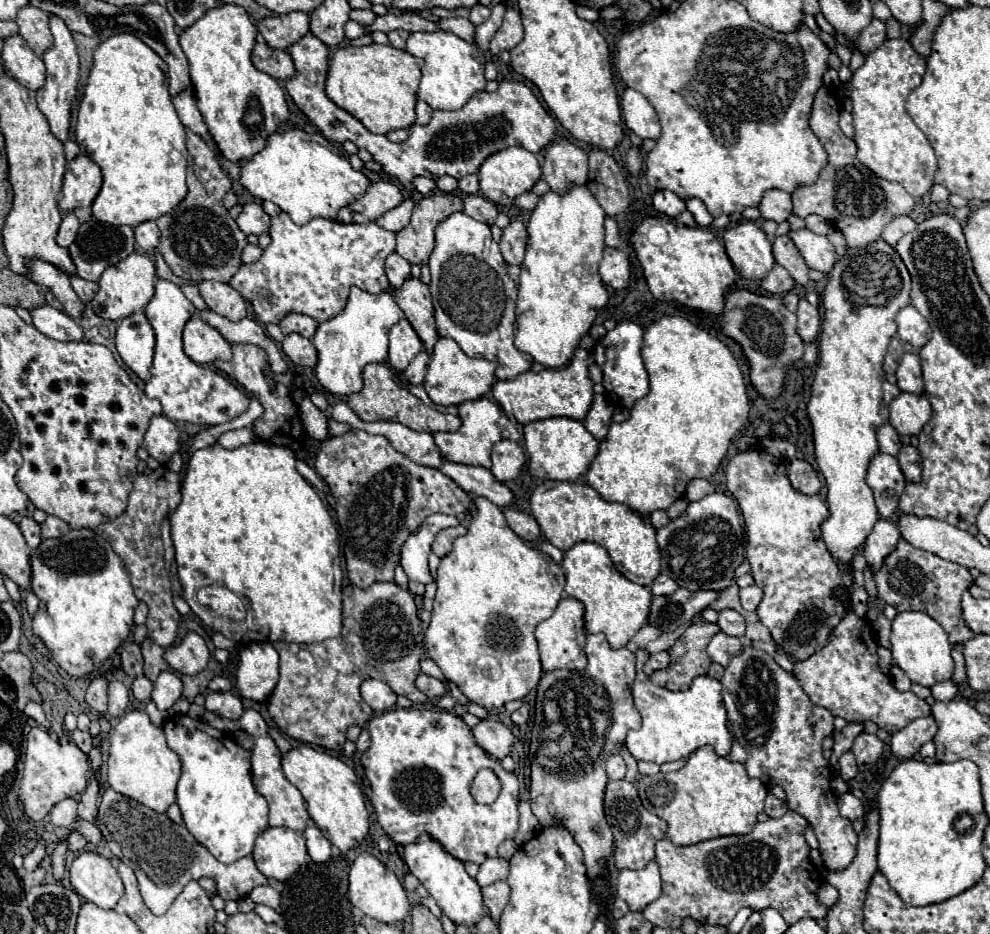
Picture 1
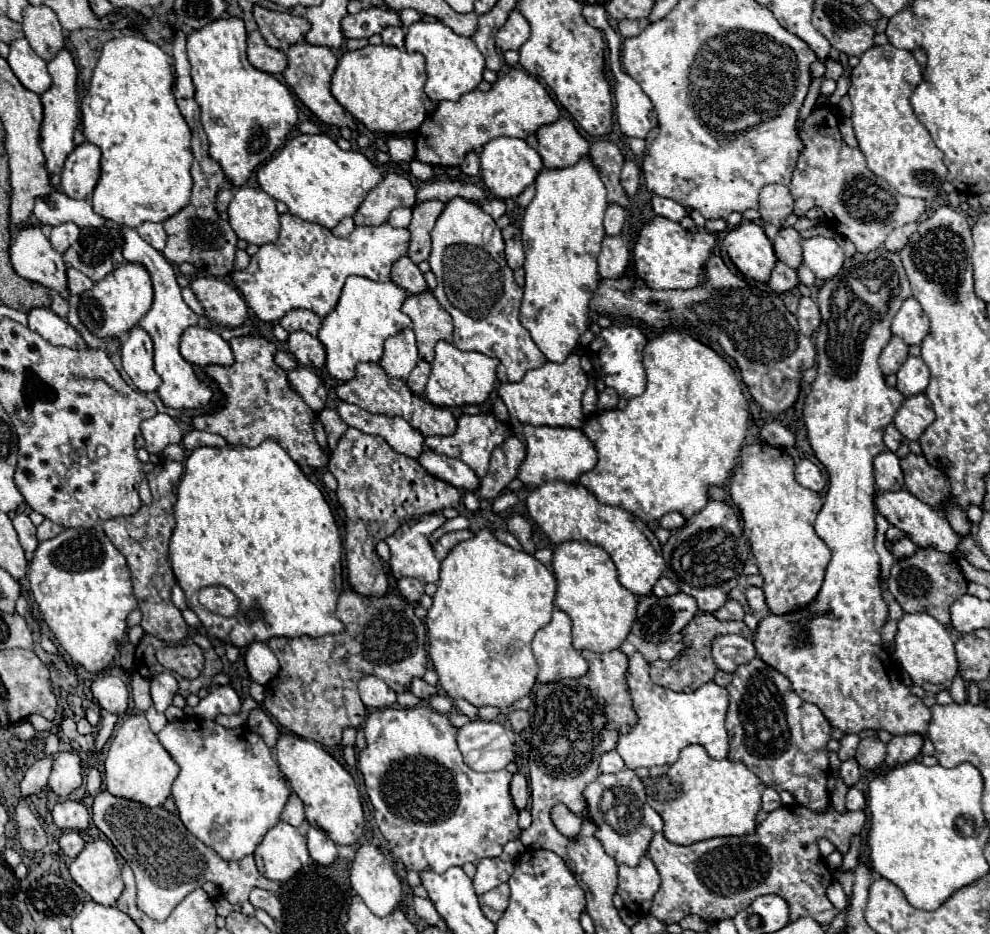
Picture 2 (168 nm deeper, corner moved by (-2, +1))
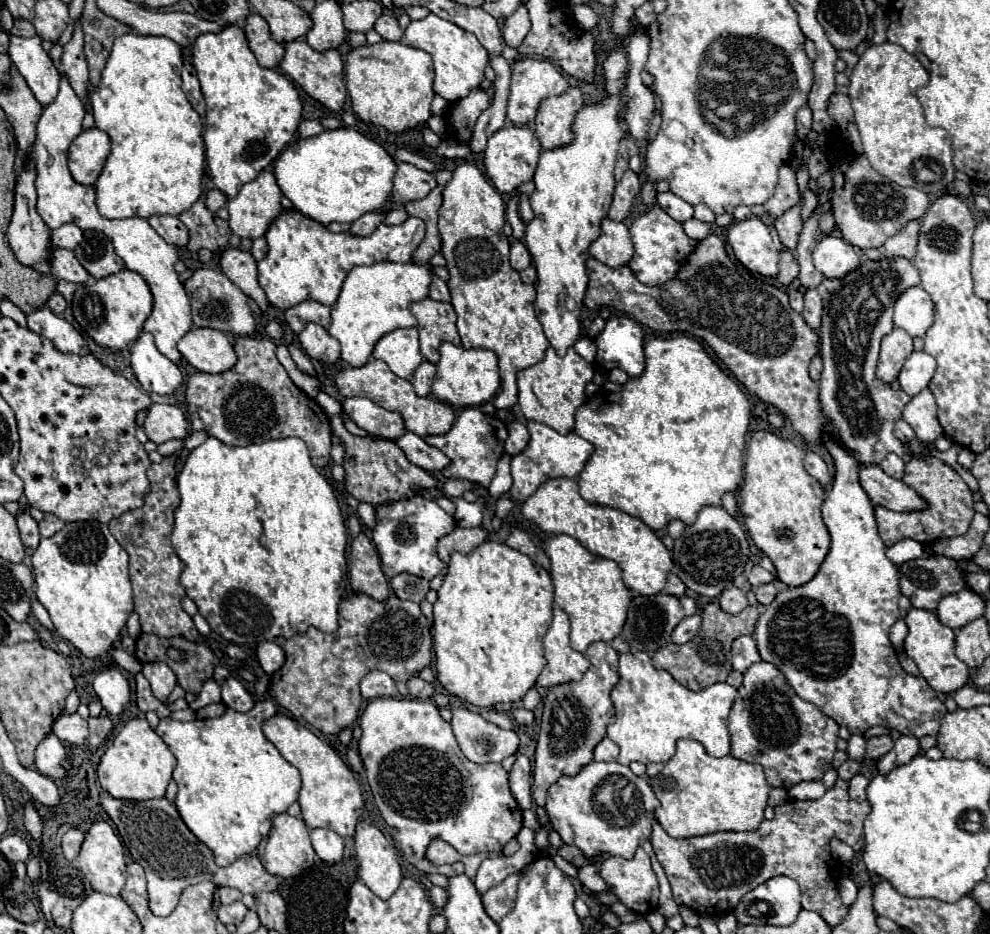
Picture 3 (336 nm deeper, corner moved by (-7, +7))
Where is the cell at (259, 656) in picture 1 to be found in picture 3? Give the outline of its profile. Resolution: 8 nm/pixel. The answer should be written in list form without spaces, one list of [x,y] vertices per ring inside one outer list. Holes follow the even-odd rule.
[[[259,642],[257,660],[267,674],[273,674],[275,670],[279,670],[279,666],[283,666],[285,654],[275,642]]]

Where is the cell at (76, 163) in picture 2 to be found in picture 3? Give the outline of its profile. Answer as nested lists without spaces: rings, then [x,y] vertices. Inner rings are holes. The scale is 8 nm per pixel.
[[[91,128],[81,132],[69,148],[69,170],[75,182],[93,186],[109,156],[109,148],[109,136],[103,130]]]

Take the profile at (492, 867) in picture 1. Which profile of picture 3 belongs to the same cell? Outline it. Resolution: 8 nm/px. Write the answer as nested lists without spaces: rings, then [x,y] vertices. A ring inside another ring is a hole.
[[[523,828],[517,834],[517,840],[521,848],[513,856],[499,856],[499,858],[487,858],[479,866],[479,872],[475,876],[475,886],[479,894],[485,894],[489,888],[501,884],[509,874],[517,874],[527,862],[531,862],[537,856],[537,848],[533,844],[533,830]]]

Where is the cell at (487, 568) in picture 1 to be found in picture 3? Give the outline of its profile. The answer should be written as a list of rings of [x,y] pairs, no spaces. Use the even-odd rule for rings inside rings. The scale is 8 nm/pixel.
[[[483,542],[477,548],[473,548],[473,552],[469,552],[469,554],[459,554],[459,552],[451,554],[449,574],[445,576],[443,586],[439,588],[437,602],[433,604],[433,650],[435,650],[435,668],[437,668],[435,672],[437,672],[439,682],[443,684],[443,688],[449,694],[463,698],[477,708],[491,708],[497,702],[517,702],[517,700],[521,700],[527,694],[527,690],[535,686],[537,676],[541,674],[541,670],[547,664],[545,656],[543,656],[541,640],[551,626],[551,618],[553,618],[553,580],[551,580],[551,574],[545,568],[541,568],[539,564],[535,564],[531,558],[527,558],[523,552],[511,548],[503,542]]]

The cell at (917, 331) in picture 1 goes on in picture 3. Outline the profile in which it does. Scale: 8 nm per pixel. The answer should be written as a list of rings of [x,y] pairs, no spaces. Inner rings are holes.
[[[921,286],[905,290],[895,302],[893,322],[897,328],[903,328],[909,336],[925,336],[927,328],[933,324],[935,306],[929,294]]]

